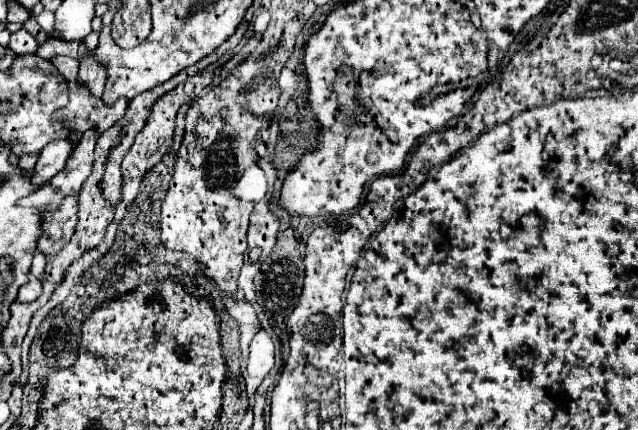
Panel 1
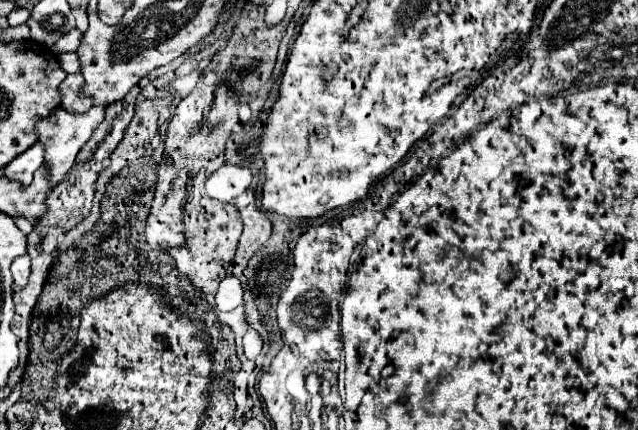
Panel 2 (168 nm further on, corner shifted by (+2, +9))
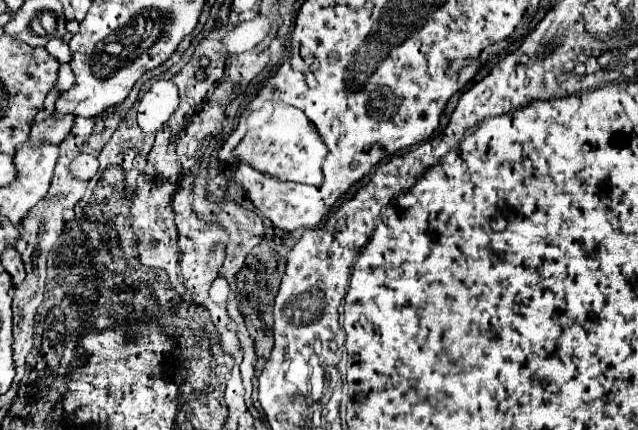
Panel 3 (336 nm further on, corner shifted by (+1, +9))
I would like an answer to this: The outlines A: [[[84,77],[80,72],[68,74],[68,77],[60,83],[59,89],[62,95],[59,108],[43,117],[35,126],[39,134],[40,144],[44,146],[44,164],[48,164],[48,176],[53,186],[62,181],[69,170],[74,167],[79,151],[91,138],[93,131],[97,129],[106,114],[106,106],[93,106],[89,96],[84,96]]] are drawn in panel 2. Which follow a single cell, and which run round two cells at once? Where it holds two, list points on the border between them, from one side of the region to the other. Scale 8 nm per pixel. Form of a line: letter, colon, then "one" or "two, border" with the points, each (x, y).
A: two, border (59, 106), (70, 112), (85, 112), (92, 106)

